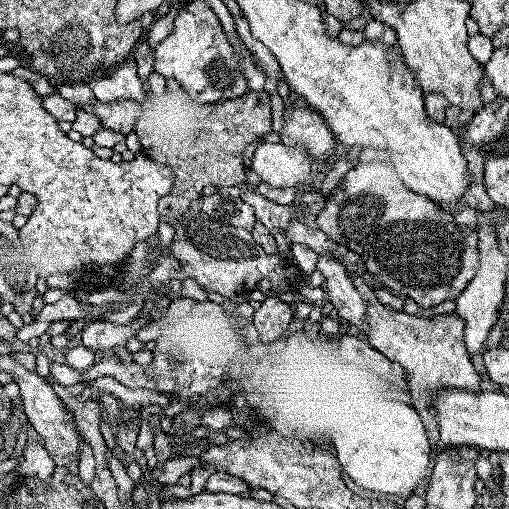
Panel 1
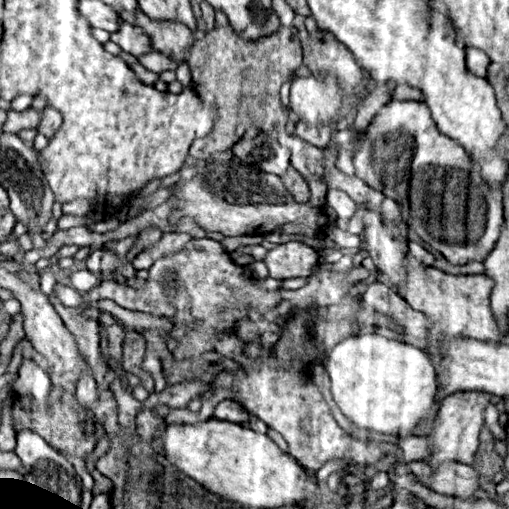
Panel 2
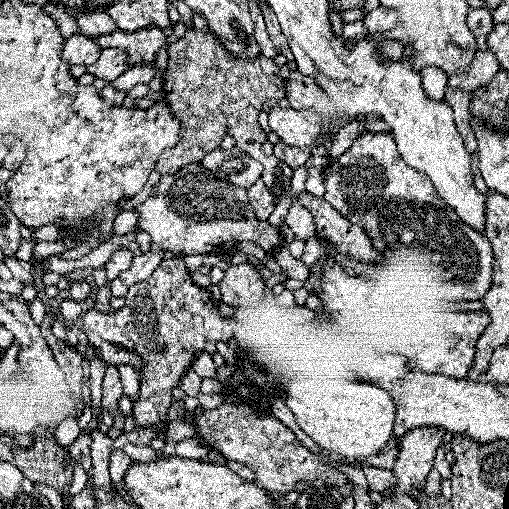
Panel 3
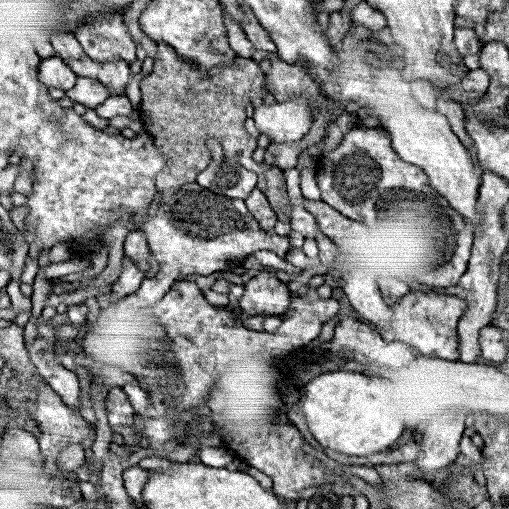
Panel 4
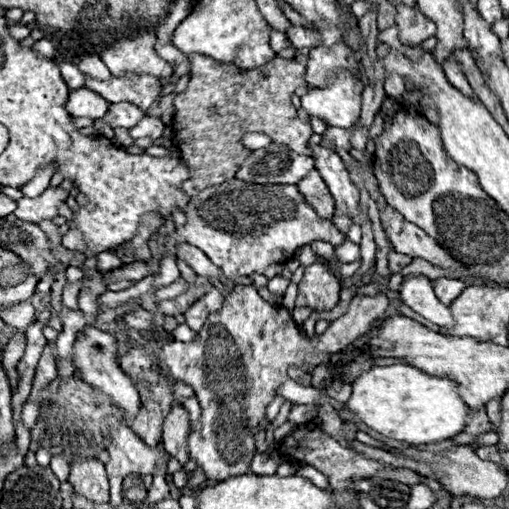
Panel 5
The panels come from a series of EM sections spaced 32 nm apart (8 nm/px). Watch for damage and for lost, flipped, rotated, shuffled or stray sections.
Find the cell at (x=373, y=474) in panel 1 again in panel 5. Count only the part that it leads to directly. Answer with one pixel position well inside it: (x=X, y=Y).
(x=407, y=406)

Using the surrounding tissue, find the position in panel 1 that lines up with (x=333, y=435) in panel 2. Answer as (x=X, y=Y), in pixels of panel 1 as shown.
(x=343, y=497)

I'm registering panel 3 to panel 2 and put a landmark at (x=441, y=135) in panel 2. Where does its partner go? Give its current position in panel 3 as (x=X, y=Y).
(x=408, y=168)

